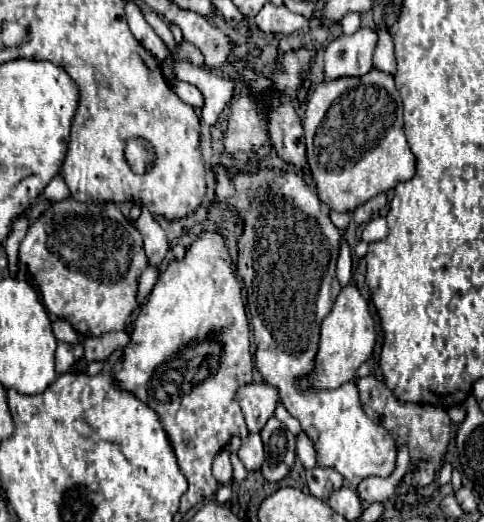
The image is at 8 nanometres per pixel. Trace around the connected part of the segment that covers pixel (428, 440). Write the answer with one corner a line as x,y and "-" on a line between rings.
372,375
360,377
356,381
358,391
360,391
360,403
364,413
380,427
384,427
394,443
396,449
402,445
408,447
410,459
412,459
412,469
402,477
402,485
414,485
414,487
426,487
434,481
436,473
444,465
444,455
450,439
450,417
446,409
442,407
432,407
432,405
414,405
414,403
400,403
390,389
386,389
384,381
374,379

